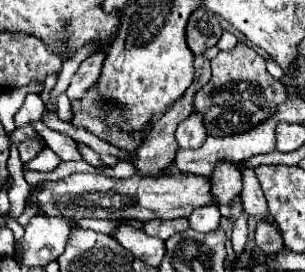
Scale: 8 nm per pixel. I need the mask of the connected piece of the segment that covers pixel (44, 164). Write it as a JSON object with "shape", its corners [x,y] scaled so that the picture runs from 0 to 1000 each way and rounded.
{"shape":[[[144,544],[111,588],[98,588],[92,603],[79,603],[79,618],[92,625],[125,625],[125,632],[170,632],[203,588],[164,551],[164,544]]]}

